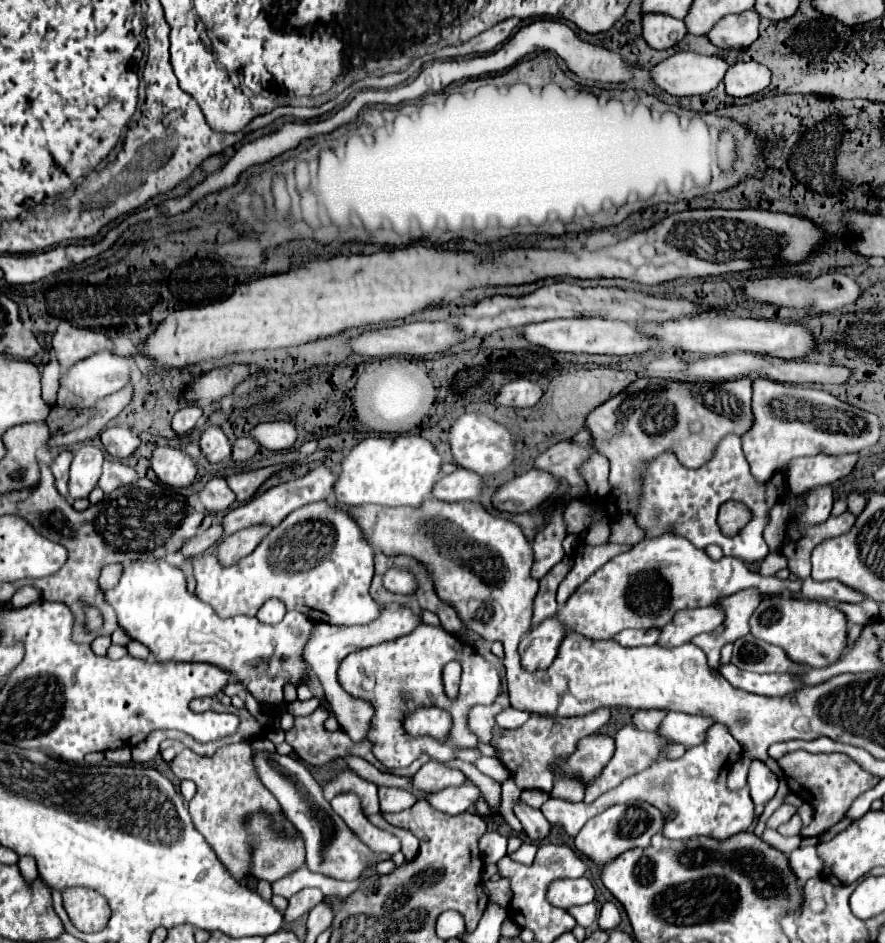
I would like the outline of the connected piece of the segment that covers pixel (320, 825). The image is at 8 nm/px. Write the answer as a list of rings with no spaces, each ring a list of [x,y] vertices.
[[[254,752],[256,772],[262,784],[276,796],[286,818],[302,832],[306,842],[306,866],[312,872],[324,874],[334,880],[352,882],[362,876],[362,872],[386,858],[386,854],[376,854],[346,826],[346,822],[332,810],[330,802],[324,800],[320,784],[312,778],[302,762],[292,756],[280,756],[278,752]]]

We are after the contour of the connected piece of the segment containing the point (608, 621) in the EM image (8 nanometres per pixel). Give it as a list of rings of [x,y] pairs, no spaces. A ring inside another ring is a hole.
[[[666,532],[656,538],[644,538],[632,550],[614,556],[596,570],[558,610],[558,620],[590,640],[610,640],[616,632],[626,628],[664,628],[678,610],[712,606],[746,588],[772,594],[778,592],[778,578],[764,578],[750,572],[744,560],[736,556],[712,560],[684,536]]]

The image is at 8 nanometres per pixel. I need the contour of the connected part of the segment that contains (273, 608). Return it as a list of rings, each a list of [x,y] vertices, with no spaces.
[[[268,600],[256,614],[256,618],[260,622],[266,622],[266,624],[278,624],[286,614],[286,606],[280,602],[280,600]]]

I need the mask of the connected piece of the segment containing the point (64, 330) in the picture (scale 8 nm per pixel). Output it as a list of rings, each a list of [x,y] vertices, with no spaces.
[[[60,324],[58,332],[52,338],[52,348],[56,352],[56,358],[58,358],[58,364],[62,366],[62,370],[68,370],[76,362],[80,362],[100,350],[114,350],[114,342],[108,336],[94,332],[94,330]]]

